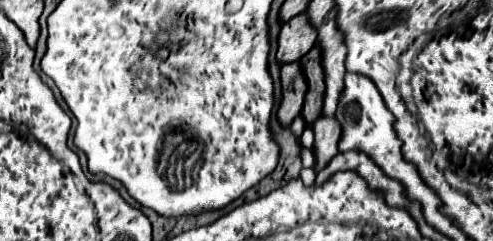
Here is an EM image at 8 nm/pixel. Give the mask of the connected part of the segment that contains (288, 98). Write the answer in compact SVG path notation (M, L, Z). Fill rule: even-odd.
M293 62L281 66L281 104L277 108L277 120L281 126L291 126L293 118L301 112L305 92L307 82L299 64Z

